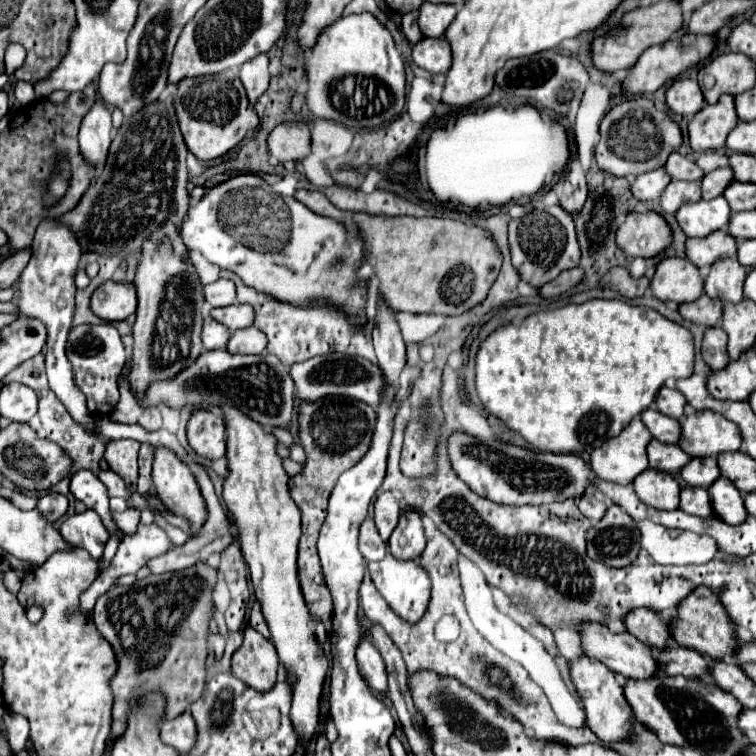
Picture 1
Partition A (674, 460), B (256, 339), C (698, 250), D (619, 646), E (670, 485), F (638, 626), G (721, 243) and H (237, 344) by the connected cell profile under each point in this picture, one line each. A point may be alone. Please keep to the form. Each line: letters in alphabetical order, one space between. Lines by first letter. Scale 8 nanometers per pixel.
A
B H
C G
D
E
F

